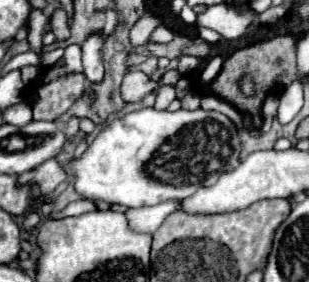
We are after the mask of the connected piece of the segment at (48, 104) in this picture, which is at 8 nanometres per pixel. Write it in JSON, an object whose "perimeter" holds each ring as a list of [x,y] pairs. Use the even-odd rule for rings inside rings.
{"perimeter":[[[67,75],[47,85],[37,85],[39,101],[33,107],[33,119],[35,121],[55,121],[59,115],[63,115],[77,97],[85,93],[87,81],[85,75]]]}

